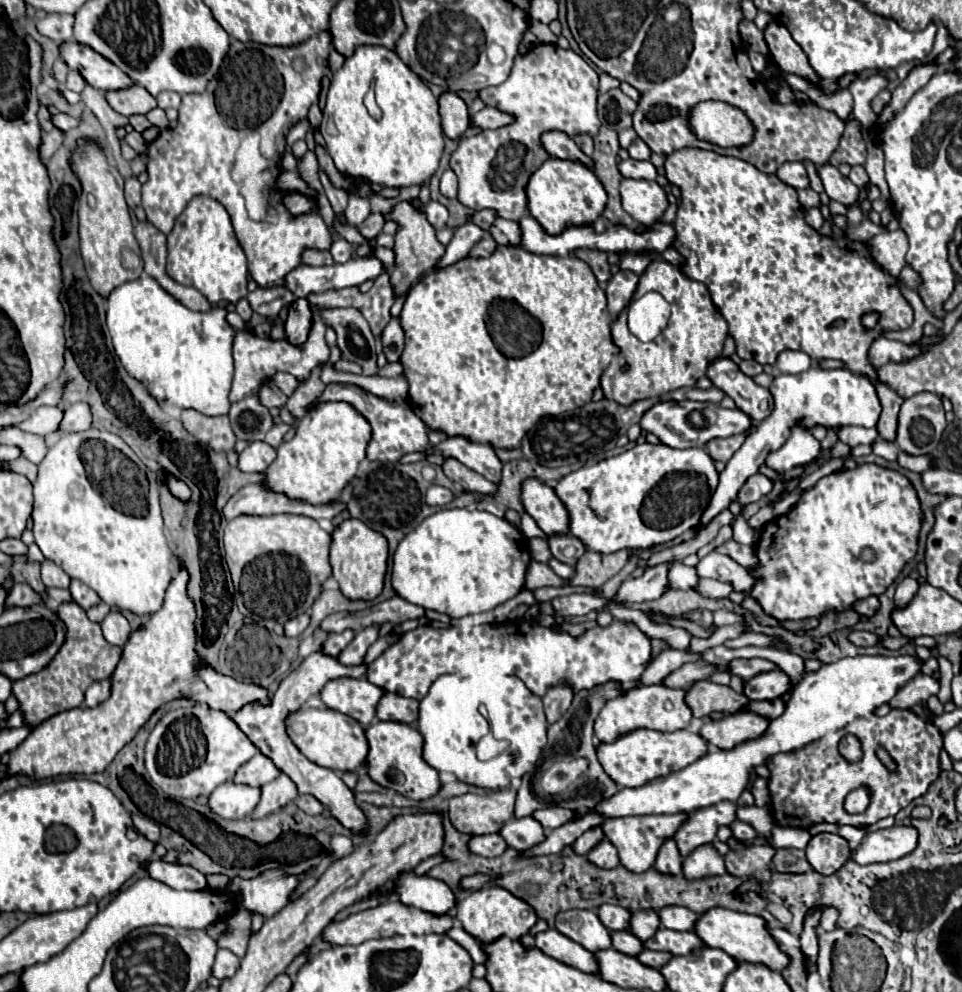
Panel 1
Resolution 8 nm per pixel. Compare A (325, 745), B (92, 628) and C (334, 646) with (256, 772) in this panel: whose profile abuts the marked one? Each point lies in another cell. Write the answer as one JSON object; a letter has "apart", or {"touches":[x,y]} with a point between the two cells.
{"A":"apart","B":"apart","C":"apart"}

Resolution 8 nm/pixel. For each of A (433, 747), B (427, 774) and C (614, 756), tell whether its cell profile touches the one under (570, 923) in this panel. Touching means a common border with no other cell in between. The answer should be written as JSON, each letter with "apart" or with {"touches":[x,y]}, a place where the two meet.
{"A":"apart","B":"apart","C":"apart"}

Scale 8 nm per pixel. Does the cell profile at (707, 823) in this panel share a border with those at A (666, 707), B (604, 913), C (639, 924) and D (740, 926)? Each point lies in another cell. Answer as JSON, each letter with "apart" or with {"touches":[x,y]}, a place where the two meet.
{"A":"apart","B":"apart","C":"apart","D":"apart"}

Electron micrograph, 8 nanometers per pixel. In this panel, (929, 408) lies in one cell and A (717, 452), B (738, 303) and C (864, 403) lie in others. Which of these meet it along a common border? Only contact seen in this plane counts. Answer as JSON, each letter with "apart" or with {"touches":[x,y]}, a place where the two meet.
{"A":"apart","B":{"touches":[897,420]},"C":"apart"}

